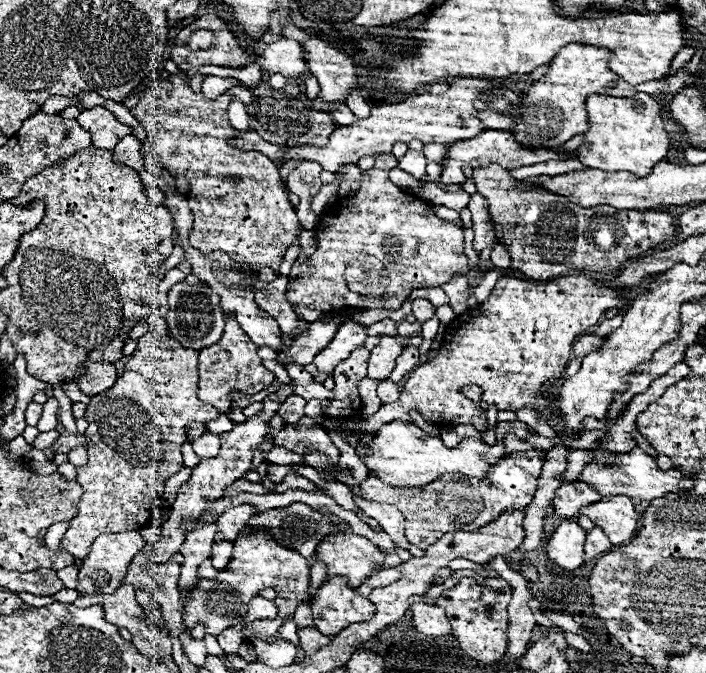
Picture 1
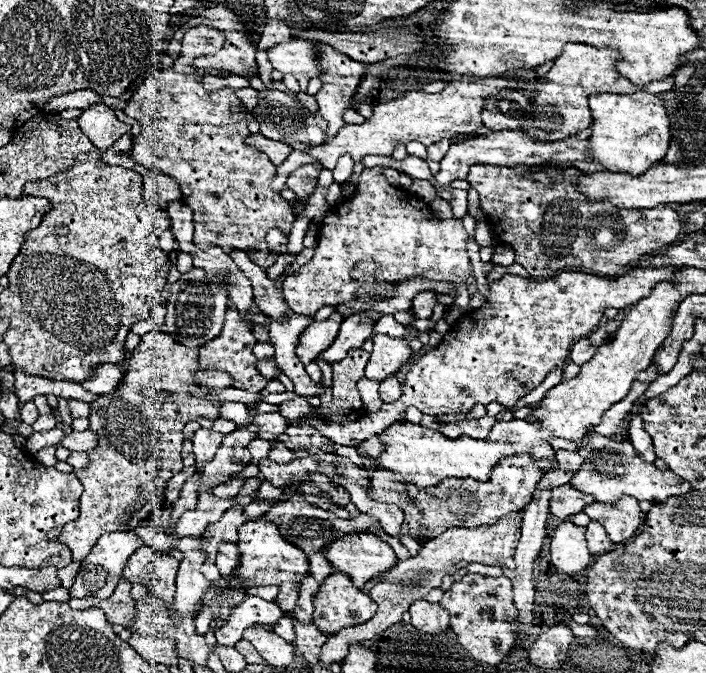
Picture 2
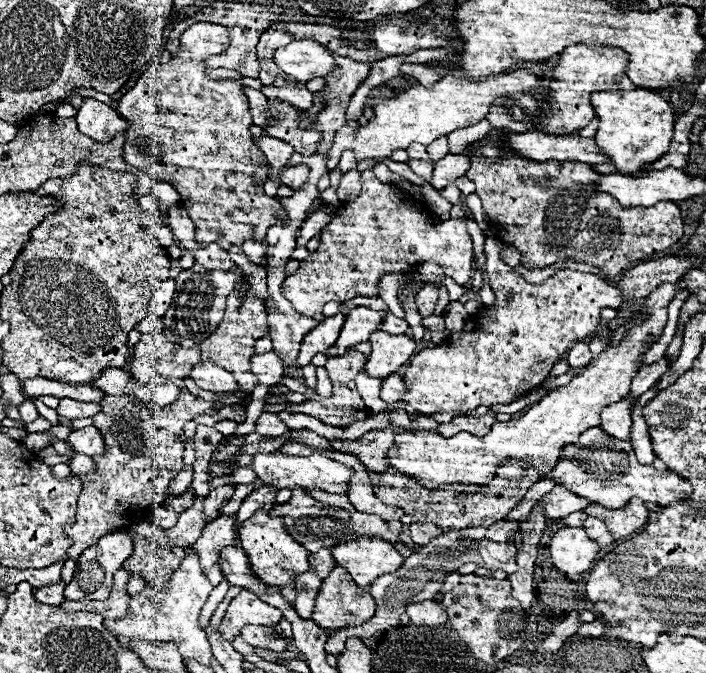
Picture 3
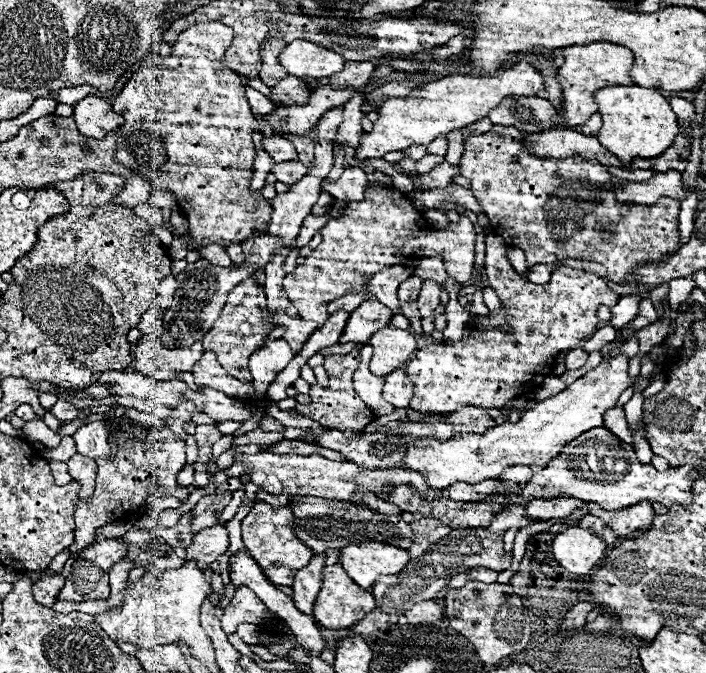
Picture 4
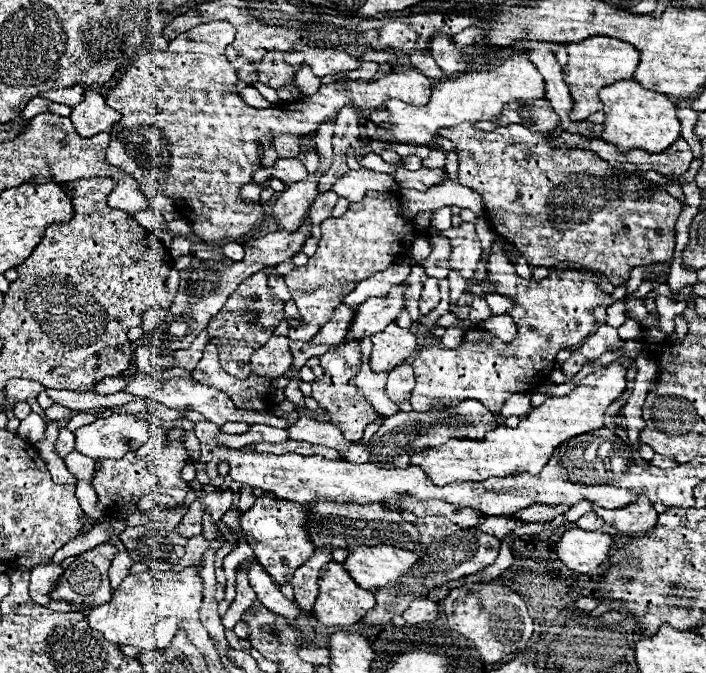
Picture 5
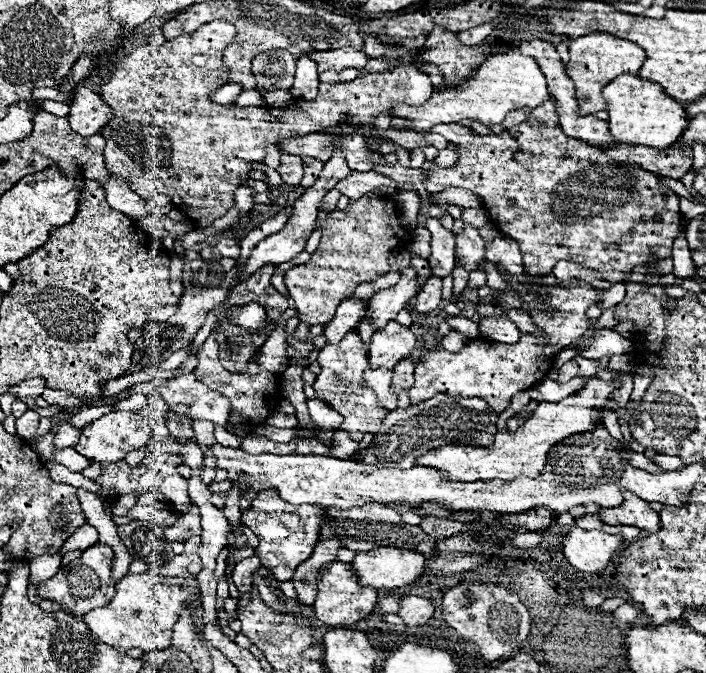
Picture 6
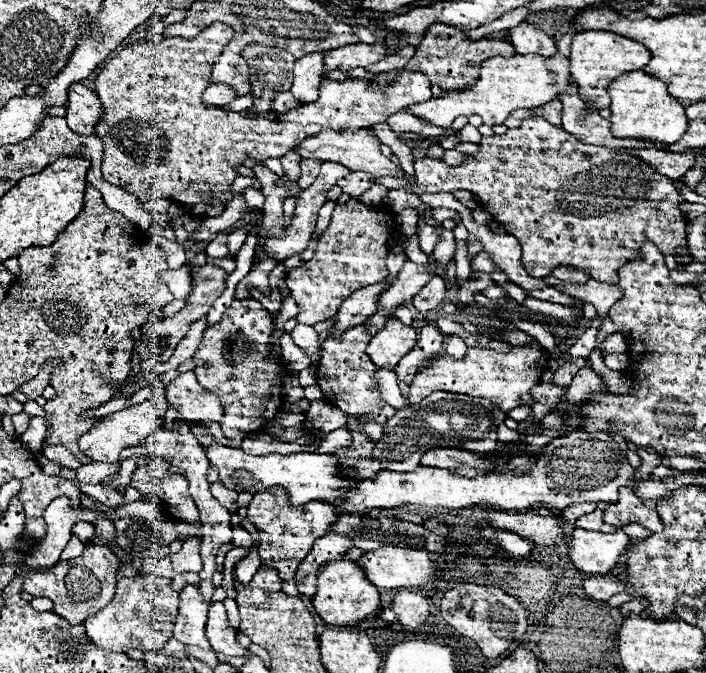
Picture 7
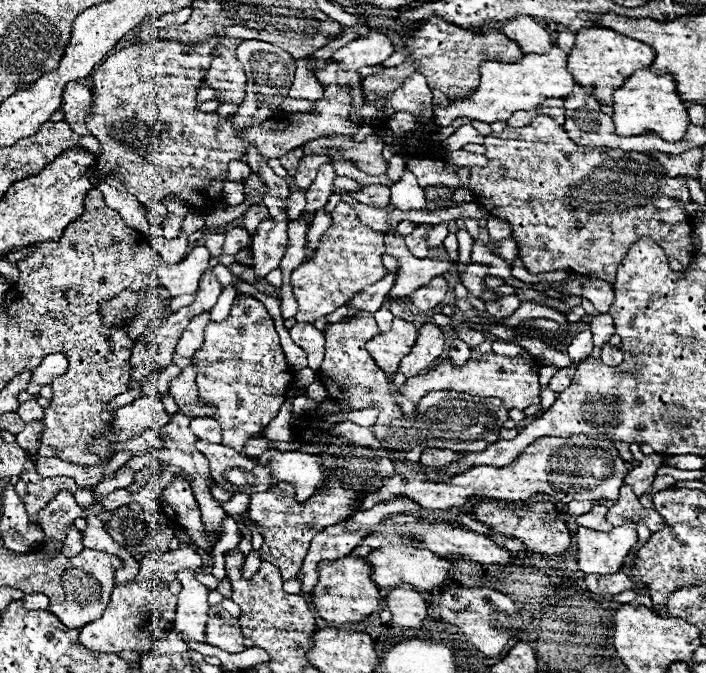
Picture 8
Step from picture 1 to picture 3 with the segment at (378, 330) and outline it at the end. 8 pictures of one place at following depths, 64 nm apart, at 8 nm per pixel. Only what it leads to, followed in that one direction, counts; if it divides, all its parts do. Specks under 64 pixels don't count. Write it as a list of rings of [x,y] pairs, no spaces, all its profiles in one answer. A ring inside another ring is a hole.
[[[388,312],[380,328],[382,328],[382,330],[386,330],[386,332],[390,332],[390,334],[406,334],[406,330],[408,330],[410,326],[408,326],[408,322],[406,322],[406,320],[396,318],[394,314],[390,314],[390,312]]]

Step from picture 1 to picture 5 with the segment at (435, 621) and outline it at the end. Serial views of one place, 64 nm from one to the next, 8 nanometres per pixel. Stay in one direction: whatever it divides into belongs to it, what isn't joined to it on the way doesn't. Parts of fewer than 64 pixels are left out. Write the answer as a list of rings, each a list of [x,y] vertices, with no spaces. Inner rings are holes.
[[[416,598],[410,602],[410,606],[404,610],[402,618],[408,624],[420,624],[420,622],[432,622],[438,616],[438,604],[430,598]]]

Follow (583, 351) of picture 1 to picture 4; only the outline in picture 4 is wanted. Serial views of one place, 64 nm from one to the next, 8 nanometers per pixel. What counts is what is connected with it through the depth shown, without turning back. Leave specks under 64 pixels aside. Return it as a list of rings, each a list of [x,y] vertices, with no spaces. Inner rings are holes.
[[[574,348],[566,354],[566,370],[578,370],[586,364],[588,354],[584,352],[584,348]]]

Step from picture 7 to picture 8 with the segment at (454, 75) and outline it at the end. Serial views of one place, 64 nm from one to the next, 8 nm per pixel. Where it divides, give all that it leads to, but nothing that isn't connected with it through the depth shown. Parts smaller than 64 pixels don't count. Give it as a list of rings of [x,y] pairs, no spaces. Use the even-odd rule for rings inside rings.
[[[432,16],[430,20],[422,22],[420,28],[416,28],[412,32],[412,36],[406,38],[404,48],[408,48],[410,54],[406,56],[406,60],[400,66],[386,68],[382,74],[374,74],[374,76],[368,76],[368,78],[362,80],[364,90],[376,92],[376,108],[382,108],[382,104],[386,102],[386,94],[400,87],[406,76],[410,76],[414,72],[422,72],[422,76],[426,76],[430,90],[440,90],[450,100],[458,100],[458,98],[468,96],[470,92],[474,92],[478,88],[480,83],[479,68],[482,62],[502,60],[502,62],[510,64],[510,62],[520,60],[524,56],[520,46],[514,40],[506,38],[498,30],[458,28],[456,24],[450,24],[450,22],[442,20],[440,16]],[[468,72],[470,72],[470,76],[464,76]]]

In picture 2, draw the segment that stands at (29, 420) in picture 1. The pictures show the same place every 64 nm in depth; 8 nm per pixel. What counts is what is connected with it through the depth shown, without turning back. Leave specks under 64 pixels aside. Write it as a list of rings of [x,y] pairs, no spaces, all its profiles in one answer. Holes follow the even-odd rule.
[[[26,402],[26,404],[20,408],[20,416],[22,416],[22,422],[34,424],[36,418],[38,418],[38,410],[36,410],[34,402]]]

